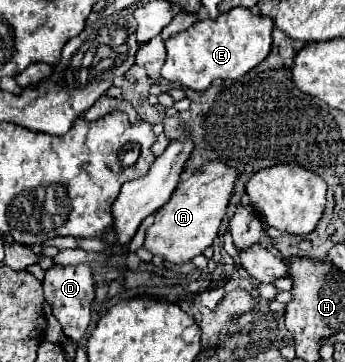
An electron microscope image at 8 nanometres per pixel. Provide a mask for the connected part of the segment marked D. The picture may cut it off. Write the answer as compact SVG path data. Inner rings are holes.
M78 264L78 266L52 266L46 270L44 276L44 298L52 306L54 318L60 322L62 332L66 338L80 342L86 336L86 328L90 324L90 306L94 300L94 280L88 264Z

